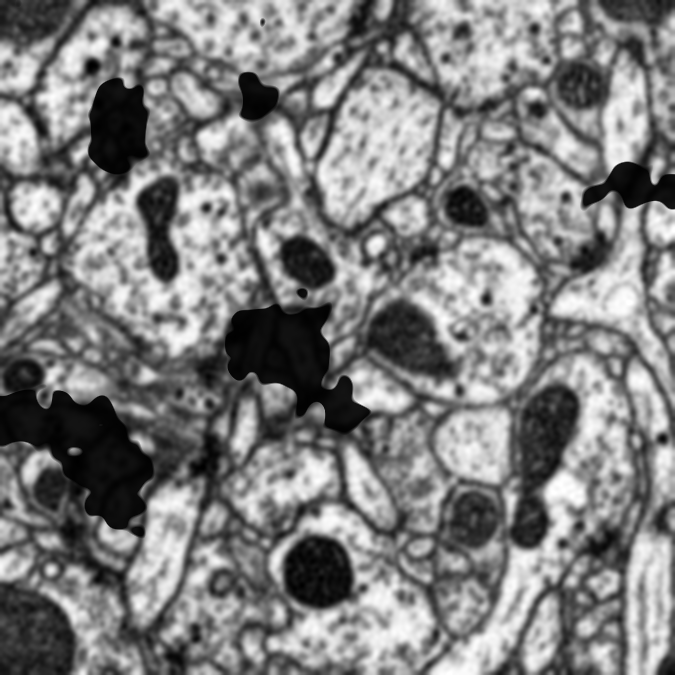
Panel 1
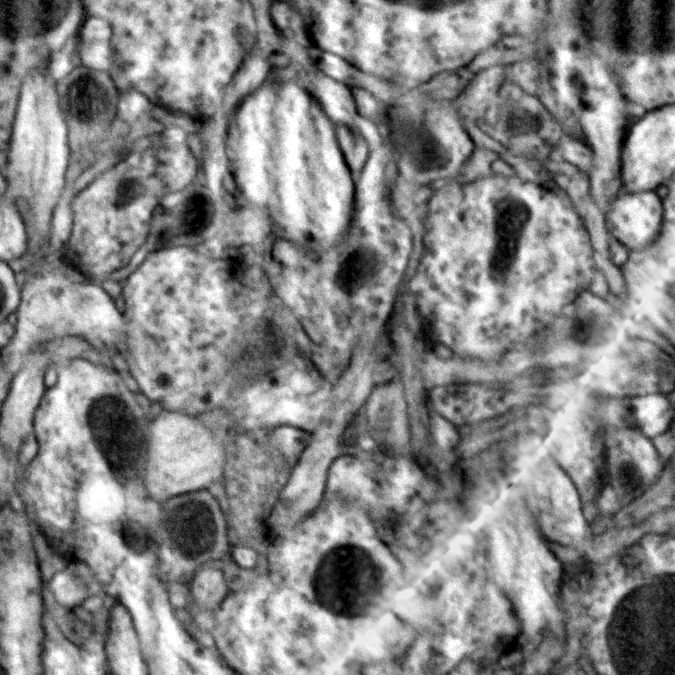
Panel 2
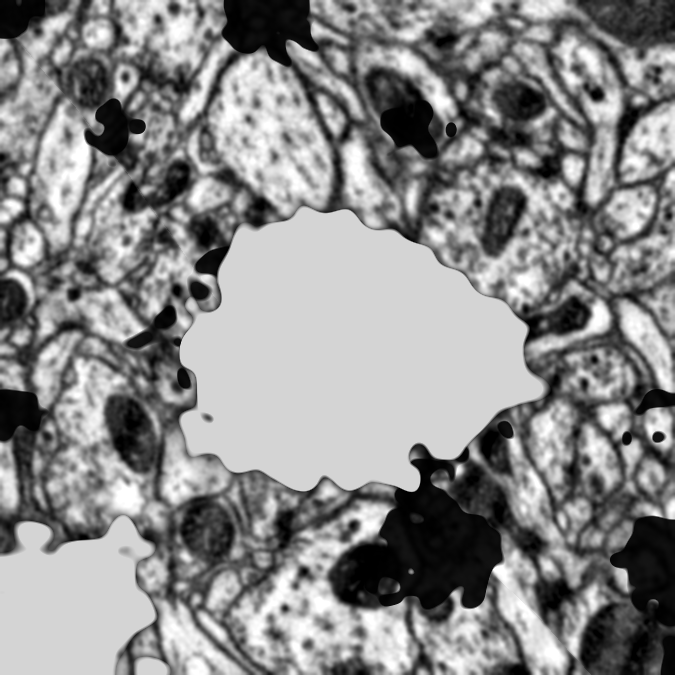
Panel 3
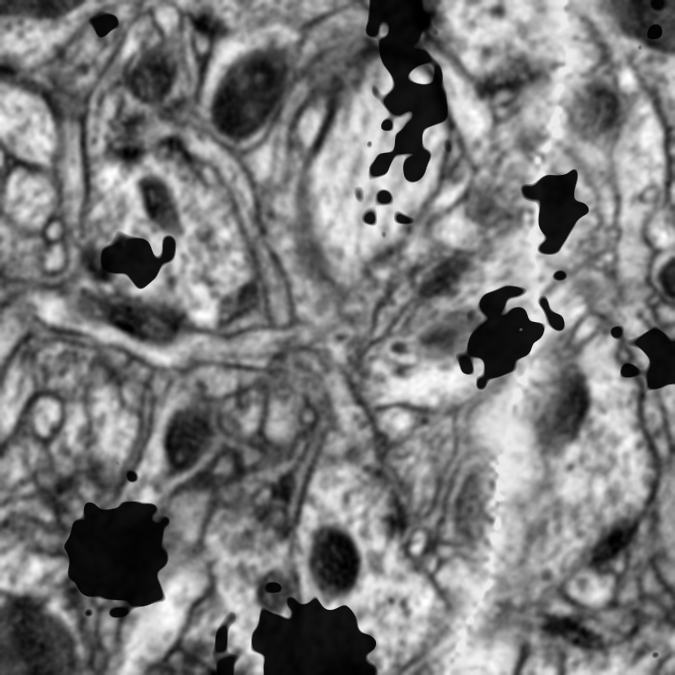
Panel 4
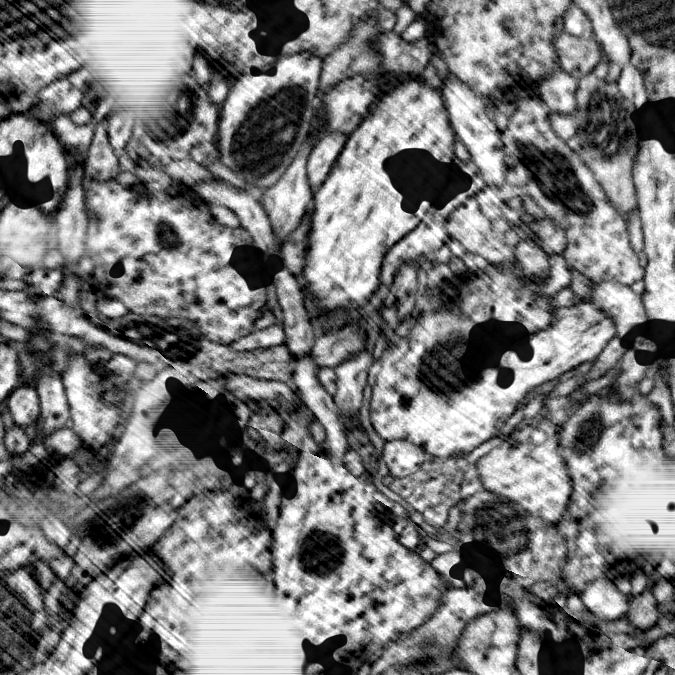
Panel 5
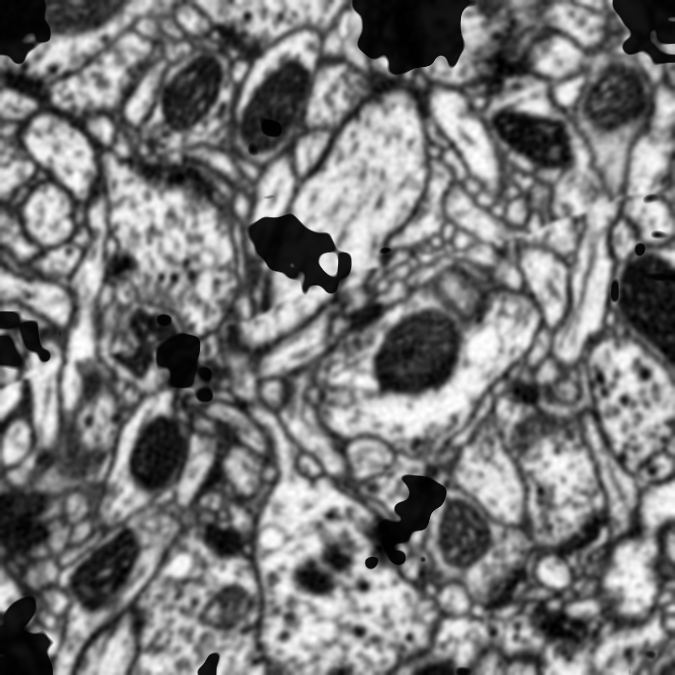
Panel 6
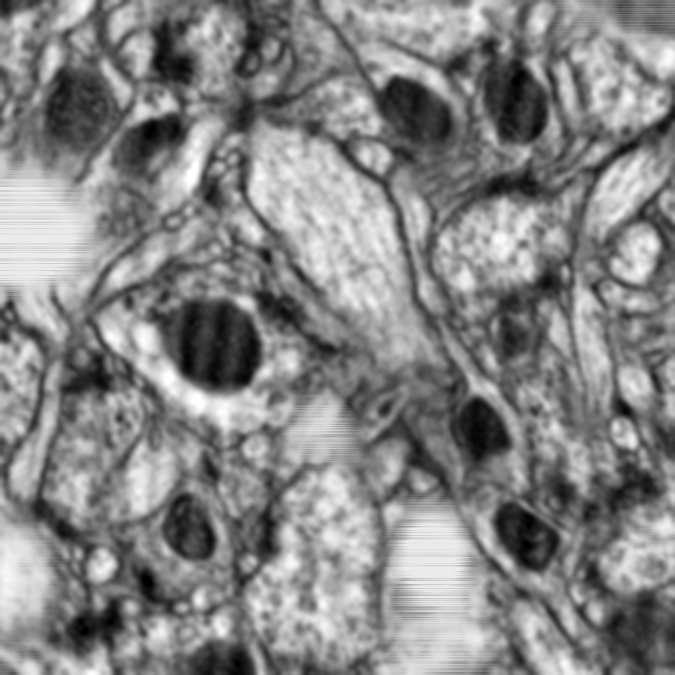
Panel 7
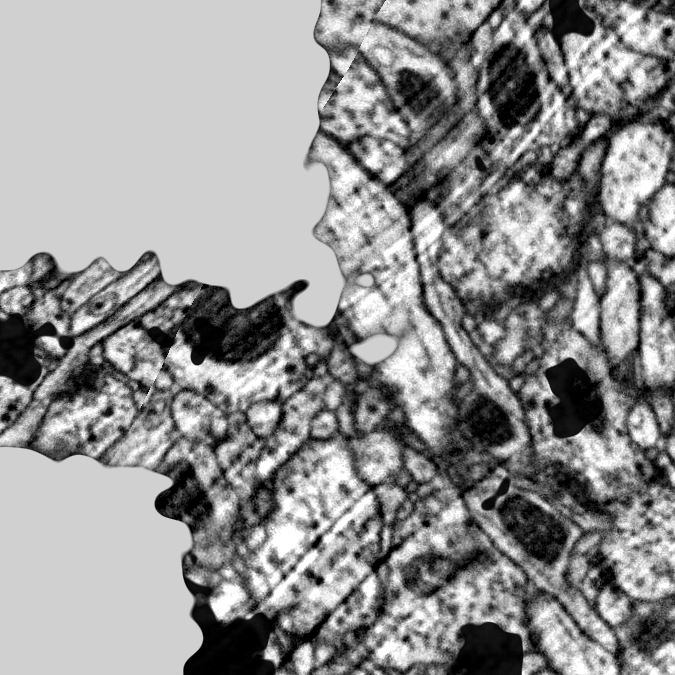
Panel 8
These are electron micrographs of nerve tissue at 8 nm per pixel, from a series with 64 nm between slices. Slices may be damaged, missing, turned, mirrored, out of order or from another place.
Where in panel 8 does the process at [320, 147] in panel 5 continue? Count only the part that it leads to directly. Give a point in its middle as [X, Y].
[381, 157]

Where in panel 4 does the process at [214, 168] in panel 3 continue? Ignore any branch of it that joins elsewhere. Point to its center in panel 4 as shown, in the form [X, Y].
[339, 317]

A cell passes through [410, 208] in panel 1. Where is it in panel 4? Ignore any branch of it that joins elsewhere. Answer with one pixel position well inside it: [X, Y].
[452, 230]

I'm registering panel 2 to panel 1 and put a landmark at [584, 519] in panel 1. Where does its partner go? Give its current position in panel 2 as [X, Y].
[82, 528]

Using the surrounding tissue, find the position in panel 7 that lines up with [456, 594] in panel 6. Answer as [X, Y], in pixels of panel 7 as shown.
[205, 589]

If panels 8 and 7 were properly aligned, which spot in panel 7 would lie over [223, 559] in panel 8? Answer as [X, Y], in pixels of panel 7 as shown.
[224, 582]

